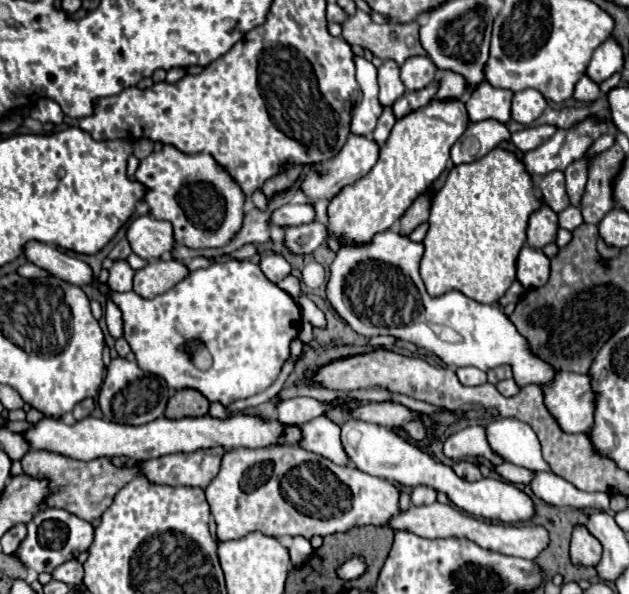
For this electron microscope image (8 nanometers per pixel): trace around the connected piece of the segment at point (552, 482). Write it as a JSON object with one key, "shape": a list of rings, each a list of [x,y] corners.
{"shape":[[[536,471],[530,481],[534,497],[542,499],[554,507],[576,507],[576,509],[594,509],[594,511],[608,511],[610,497],[602,492],[576,491],[568,481],[552,475],[550,471]]]}

